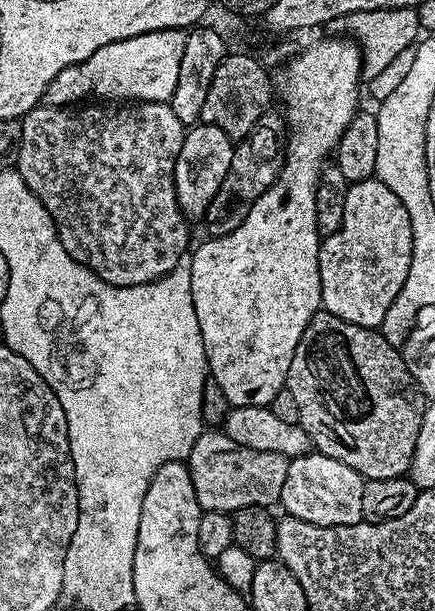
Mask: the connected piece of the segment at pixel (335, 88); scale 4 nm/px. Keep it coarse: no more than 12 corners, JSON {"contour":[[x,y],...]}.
{"contour":[[363,55],[282,67],[283,170],[191,259],[207,368],[265,406],[323,304],[315,193]]}

